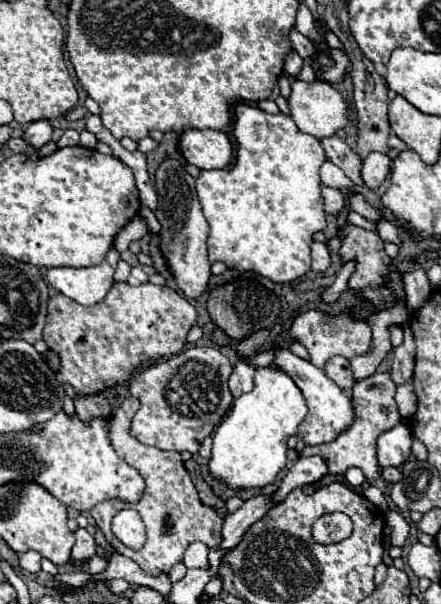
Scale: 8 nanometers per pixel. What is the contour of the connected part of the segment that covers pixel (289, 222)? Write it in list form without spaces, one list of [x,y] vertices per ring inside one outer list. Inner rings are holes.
[[[238,103],[234,107],[232,135],[236,139],[236,159],[228,169],[200,171],[196,193],[210,225],[208,259],[222,261],[228,269],[250,271],[274,283],[292,283],[310,271],[310,243],[316,231],[326,229],[326,213],[320,195],[320,167],[326,161],[322,143],[300,133],[296,123],[284,115],[270,115],[254,105]]]

